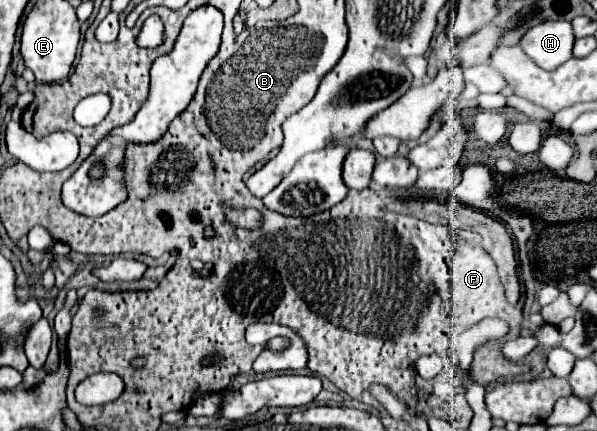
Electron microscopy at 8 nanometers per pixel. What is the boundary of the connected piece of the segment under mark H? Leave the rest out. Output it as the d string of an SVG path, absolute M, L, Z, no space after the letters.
M545 21L531 27L519 41L519 47L541 67L553 71L571 59L573 31L569 21Z

